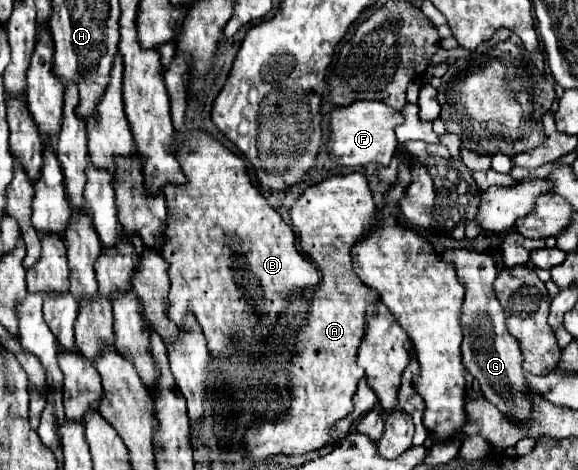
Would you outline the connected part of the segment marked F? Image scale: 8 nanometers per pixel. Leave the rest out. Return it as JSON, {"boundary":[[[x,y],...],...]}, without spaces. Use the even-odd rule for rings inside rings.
{"boundary":[[[358,100],[352,102],[350,106],[344,108],[334,108],[330,116],[330,144],[328,152],[330,156],[340,164],[348,166],[354,170],[360,170],[368,164],[380,164],[388,166],[390,158],[396,152],[398,140],[394,136],[394,128],[404,122],[404,116],[390,108],[384,102],[368,102],[368,100]]]}

